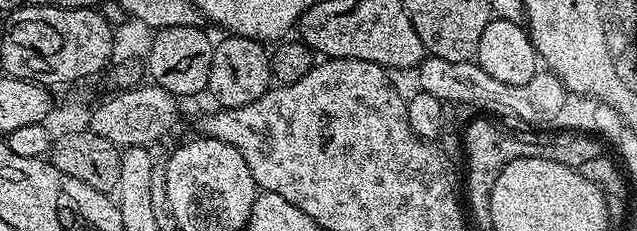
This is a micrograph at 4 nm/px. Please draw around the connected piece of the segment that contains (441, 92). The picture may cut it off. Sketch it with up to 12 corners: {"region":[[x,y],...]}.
{"region":[[430,55],[418,89],[444,104],[482,106],[547,124],[569,93],[549,70],[524,85],[492,78],[476,61]]}

